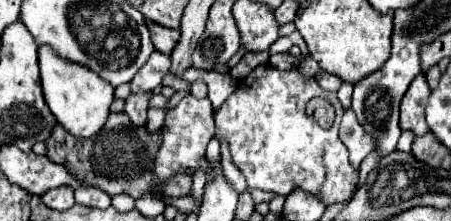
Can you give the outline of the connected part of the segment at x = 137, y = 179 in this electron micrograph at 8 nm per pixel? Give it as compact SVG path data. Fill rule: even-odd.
M110 113L102 131L90 139L70 137L70 133L62 129L62 125L56 125L48 137L46 157L54 163L64 165L68 173L72 173L78 181L98 187L110 197L126 193L138 199L142 197L142 193L154 187L152 167L158 147L160 147L160 131L148 133L146 129L134 129L126 113Z

